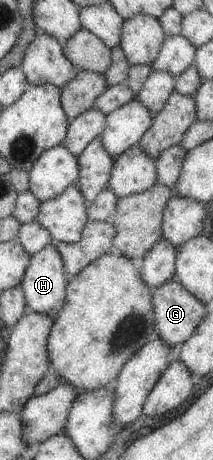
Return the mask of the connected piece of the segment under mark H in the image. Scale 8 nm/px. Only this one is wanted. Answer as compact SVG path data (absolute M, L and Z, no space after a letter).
M49 244L31 255L18 284L27 310L53 319L62 307L68 279L61 255L53 245Z

